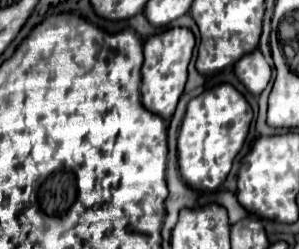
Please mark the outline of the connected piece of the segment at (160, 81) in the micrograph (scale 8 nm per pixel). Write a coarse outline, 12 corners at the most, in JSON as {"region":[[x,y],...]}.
{"region":[[172,27],[144,43],[142,105],[170,119],[194,35]]}

